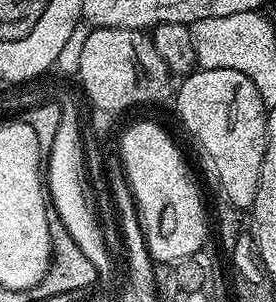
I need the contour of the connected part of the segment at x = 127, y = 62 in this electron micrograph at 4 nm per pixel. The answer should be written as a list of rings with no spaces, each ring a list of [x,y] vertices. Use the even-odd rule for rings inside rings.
[[[105,27],[92,28],[85,39],[85,47],[81,47],[81,63],[77,81],[83,84],[91,105],[96,109],[127,109],[130,105],[143,105],[146,101],[155,101],[167,88],[172,88],[173,73],[168,69],[166,60],[158,53],[150,36],[141,29],[118,29]]]

